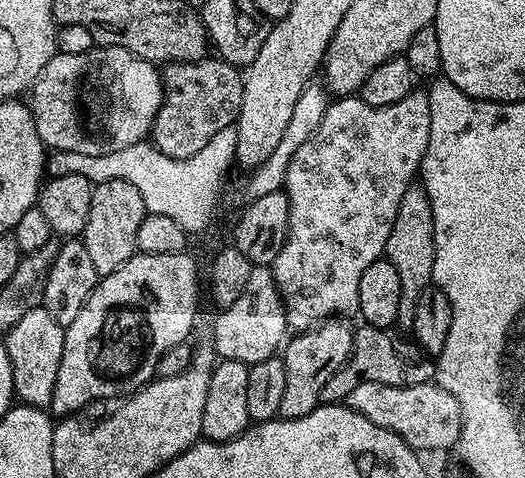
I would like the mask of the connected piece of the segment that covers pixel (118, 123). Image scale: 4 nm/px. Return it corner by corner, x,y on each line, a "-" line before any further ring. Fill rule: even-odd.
97,45
77,54
57,52
46,68
38,72
30,87
31,94
32,119
38,136
49,151
65,150
63,153
68,156
102,156
106,152
118,152
118,148
130,148
151,135
152,125
164,102
164,83
157,63
147,62
126,48

